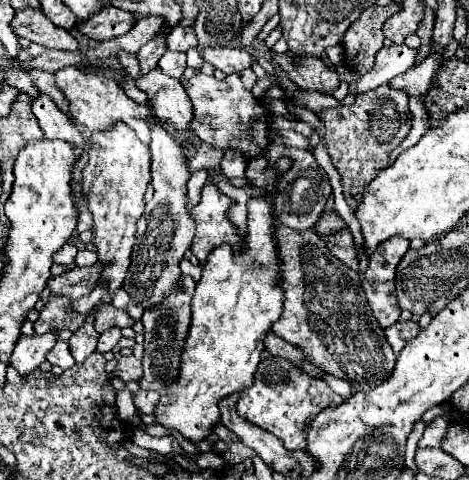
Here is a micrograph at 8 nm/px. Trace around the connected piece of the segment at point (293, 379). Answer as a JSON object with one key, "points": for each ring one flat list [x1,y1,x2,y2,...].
{"points":[[268,357,260,361,250,389,244,389,244,393,240,393,236,409,250,423,274,433,286,449,294,451,304,449,304,433,308,423,316,417,316,413,332,405,336,407,340,405,340,401,344,401,344,397,334,393,322,379,308,377,292,361,284,357]]}

